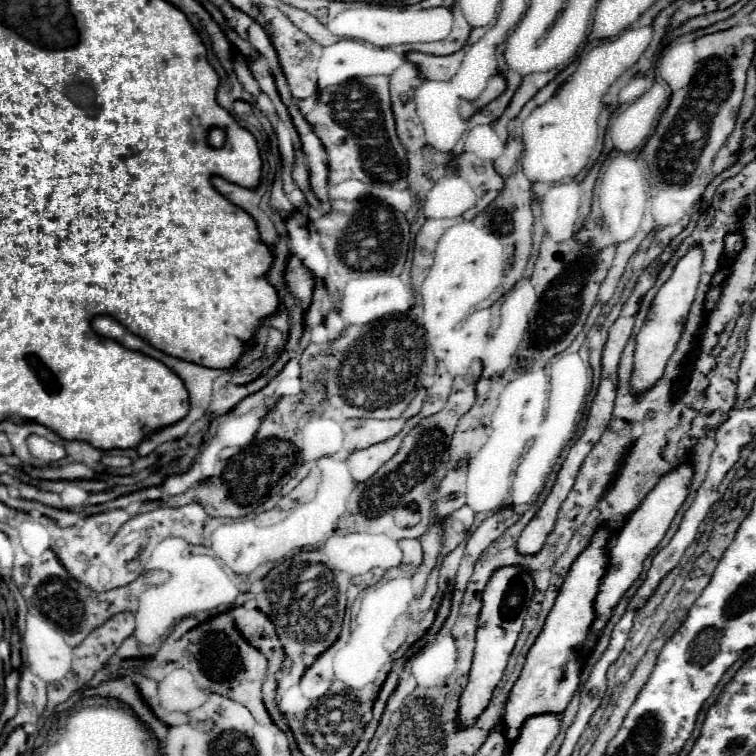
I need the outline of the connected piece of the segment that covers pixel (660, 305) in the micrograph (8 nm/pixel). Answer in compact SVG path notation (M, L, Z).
M696 243L688 249L688 253L676 263L672 277L658 289L652 307L646 315L642 329L636 335L636 353L634 353L634 375L632 375L632 391L640 393L652 387L656 379L664 373L664 367L676 349L676 343L682 335L690 305L694 301L698 281L700 281L700 267L702 267L702 247Z

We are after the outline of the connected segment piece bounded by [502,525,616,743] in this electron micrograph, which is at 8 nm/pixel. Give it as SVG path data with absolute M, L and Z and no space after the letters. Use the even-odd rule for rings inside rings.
M600 525L592 535L590 545L572 563L562 587L558 591L554 607L550 609L536 643L530 647L530 651L526 655L526 665L522 669L522 675L510 691L510 699L508 699L504 717L502 717L504 723L508 723L508 741L510 743L520 733L520 723L524 723L524 719L528 719L528 715L540 715L550 709L556 713L562 713L566 709L566 705L570 703L572 695L576 693L584 657L594 641L592 631L590 631L592 621L596 619L594 599L598 595L600 581L608 571L608 551L610 551L610 543L612 543L614 535L616 535L616 531L612 527Z

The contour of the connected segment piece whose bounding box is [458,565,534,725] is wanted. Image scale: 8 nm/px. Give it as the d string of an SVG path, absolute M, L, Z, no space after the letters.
M506 565L506 567L496 569L490 575L490 579L484 587L484 593L482 593L482 609L480 609L480 617L478 617L476 649L474 649L470 679L460 697L458 719L462 725L472 725L478 719L478 715L484 711L484 707L488 707L492 691L498 685L498 681L502 679L508 657L520 635L522 621L530 607L532 595L534 595L534 579L532 579L530 571L520 565Z

